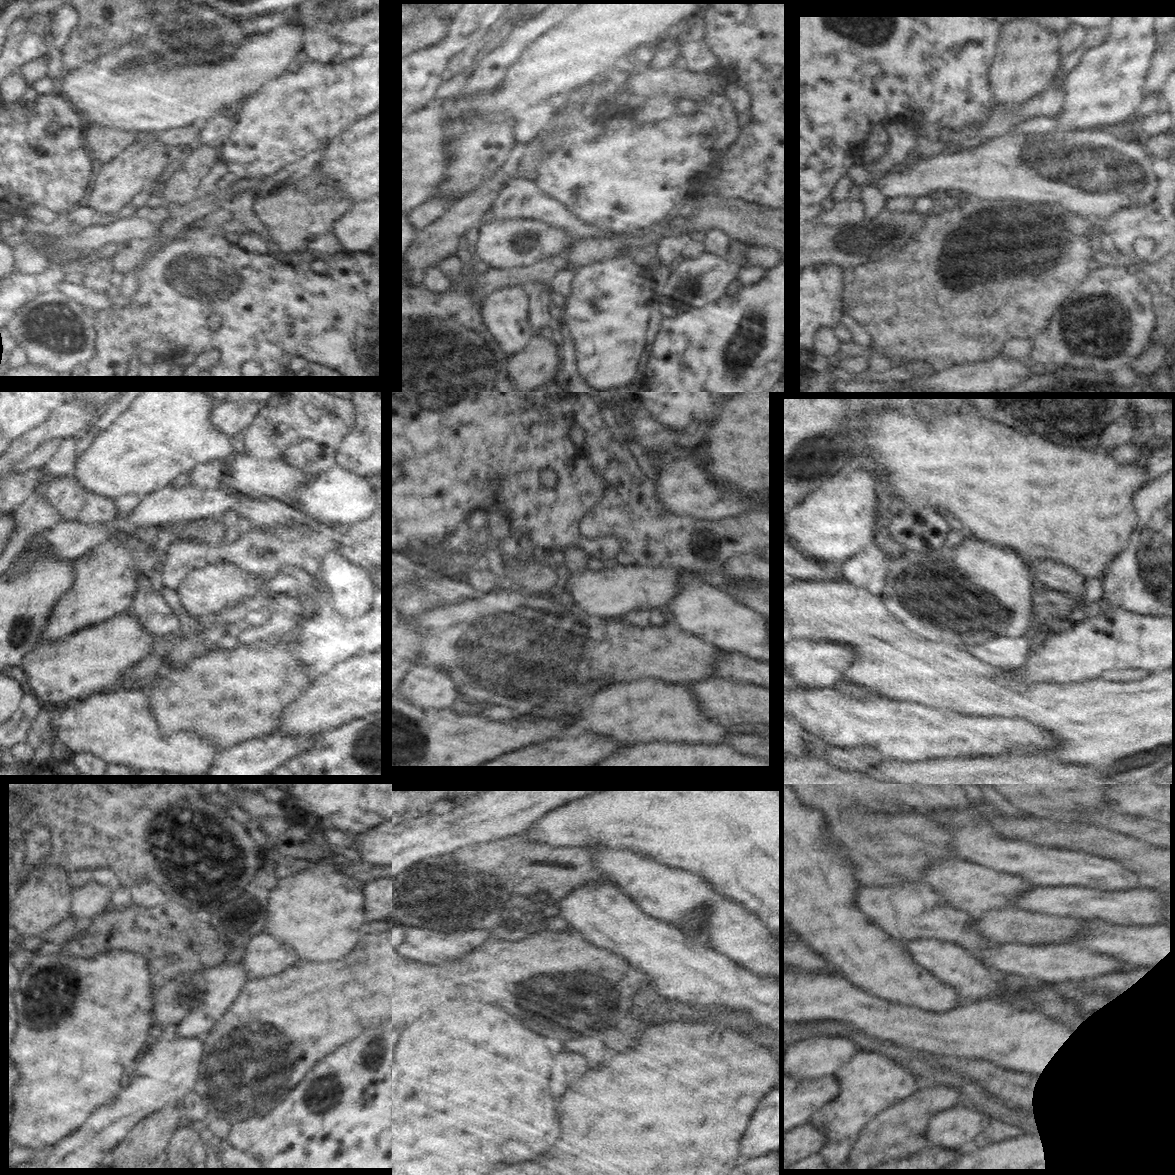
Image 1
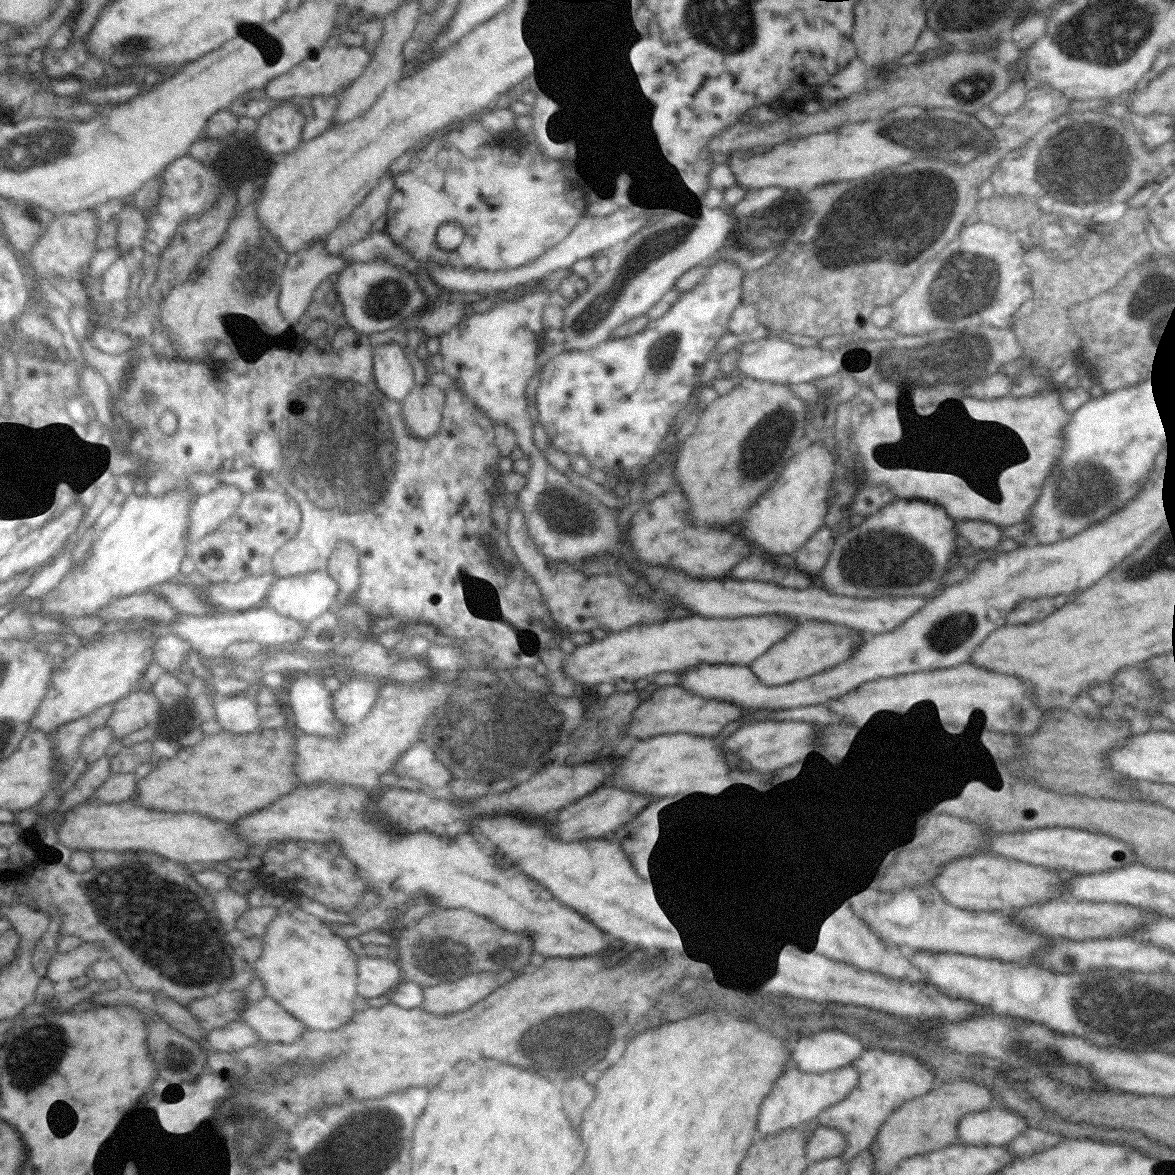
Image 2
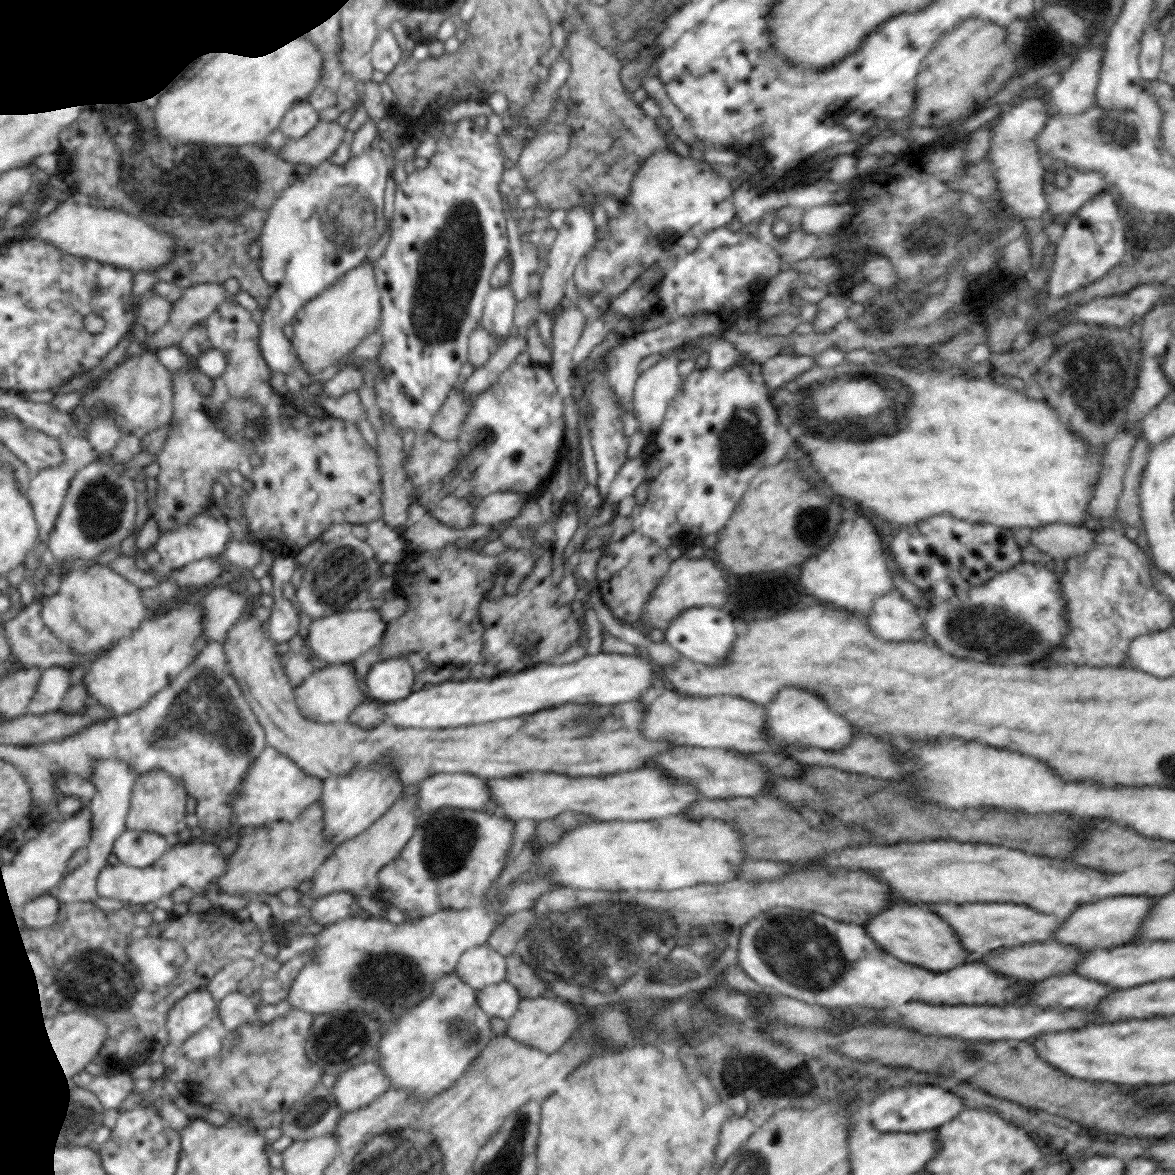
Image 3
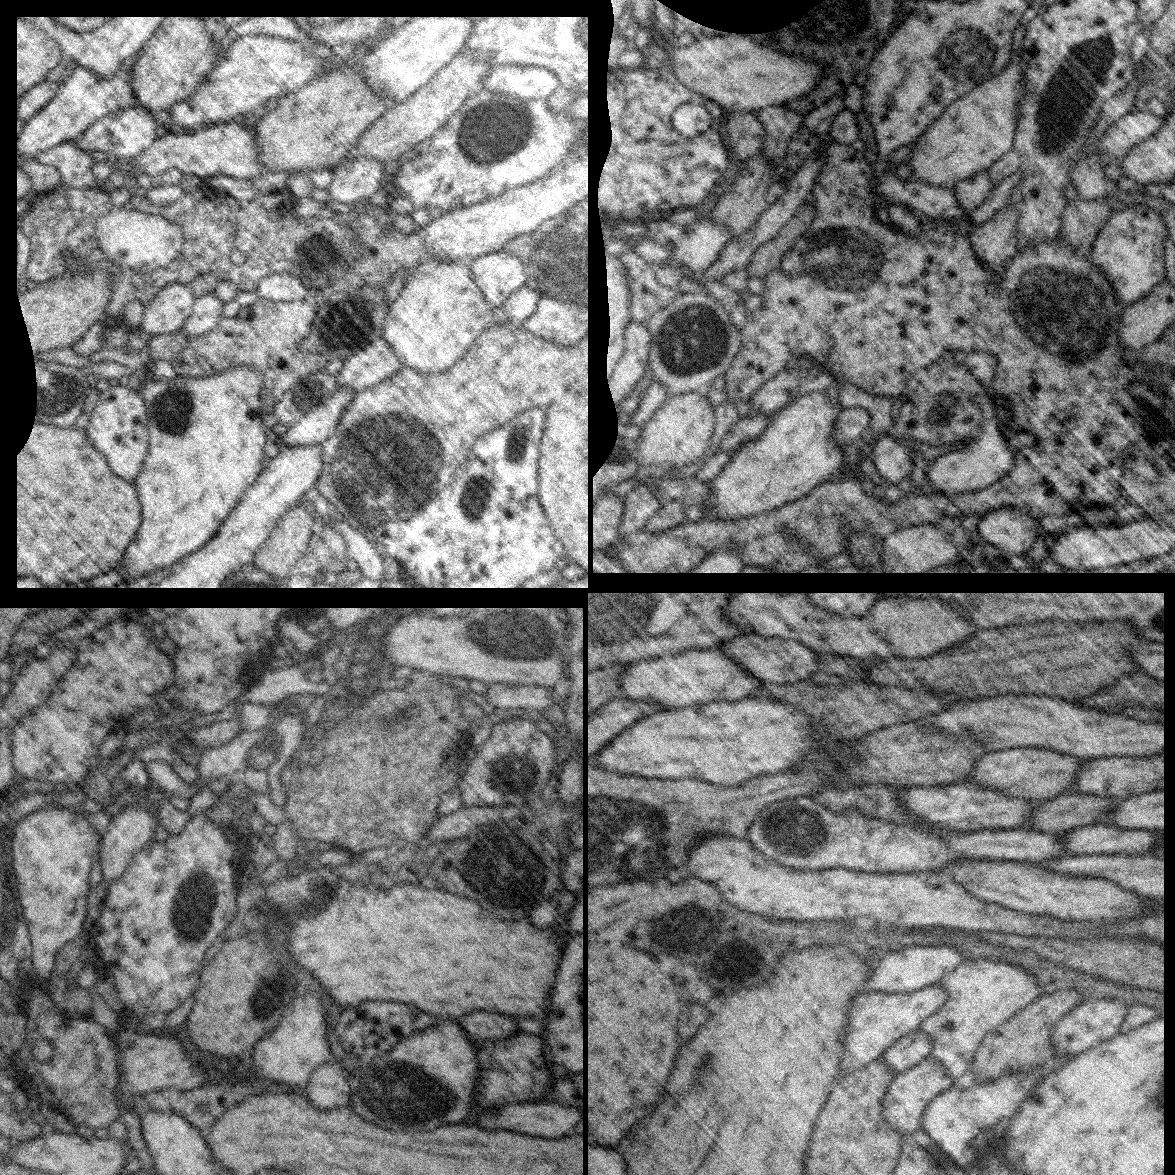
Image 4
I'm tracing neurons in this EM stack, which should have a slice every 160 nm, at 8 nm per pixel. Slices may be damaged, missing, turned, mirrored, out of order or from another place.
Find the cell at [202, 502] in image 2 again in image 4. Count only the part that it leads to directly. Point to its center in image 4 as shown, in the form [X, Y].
[852, 423]

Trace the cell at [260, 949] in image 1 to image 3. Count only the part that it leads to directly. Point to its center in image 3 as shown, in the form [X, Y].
[362, 1084]

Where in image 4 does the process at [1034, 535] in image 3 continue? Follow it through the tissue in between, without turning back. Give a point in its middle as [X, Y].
[491, 1026]

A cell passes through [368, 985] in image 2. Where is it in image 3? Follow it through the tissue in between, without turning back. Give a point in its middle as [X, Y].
[481, 966]

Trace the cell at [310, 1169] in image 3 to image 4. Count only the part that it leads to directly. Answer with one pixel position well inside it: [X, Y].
[316, 428]

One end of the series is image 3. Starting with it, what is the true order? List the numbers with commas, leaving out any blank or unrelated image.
3, 4, 1, 2

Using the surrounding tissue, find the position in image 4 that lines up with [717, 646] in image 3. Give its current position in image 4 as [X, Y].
[165, 1137]

